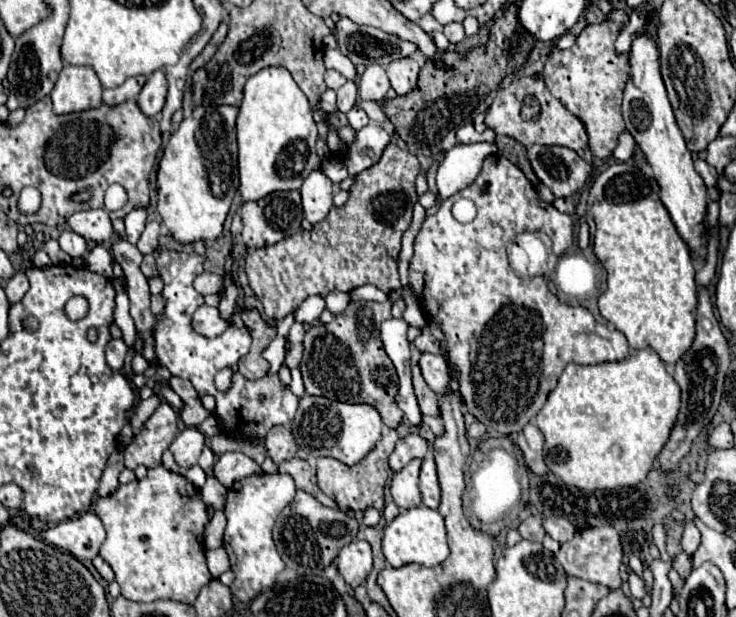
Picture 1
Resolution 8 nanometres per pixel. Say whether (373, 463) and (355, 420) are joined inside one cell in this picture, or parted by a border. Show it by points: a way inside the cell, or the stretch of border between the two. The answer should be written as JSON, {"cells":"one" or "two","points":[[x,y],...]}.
{"cells":"two","points":[[314,459],[334,457],[341,461],[341,463],[345,463],[345,465],[356,465],[377,446],[384,432]]}

